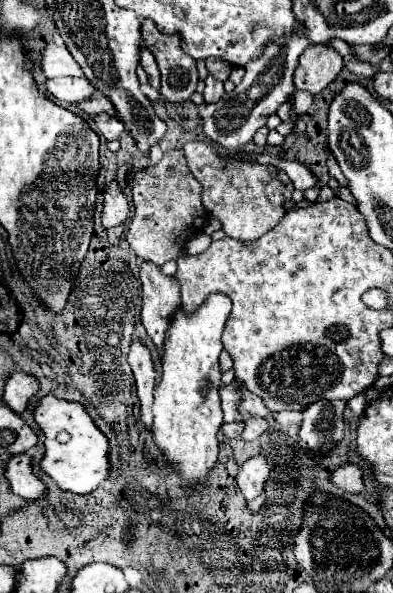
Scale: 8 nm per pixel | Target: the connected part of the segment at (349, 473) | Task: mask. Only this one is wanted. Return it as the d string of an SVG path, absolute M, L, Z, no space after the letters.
M347 463L347 465L339 467L339 469L333 473L331 481L333 481L335 485L339 485L341 489L349 491L349 493L363 493L363 491L365 491L365 481L363 481L363 477L365 477L365 469L363 469L361 465L357 465L357 463Z

